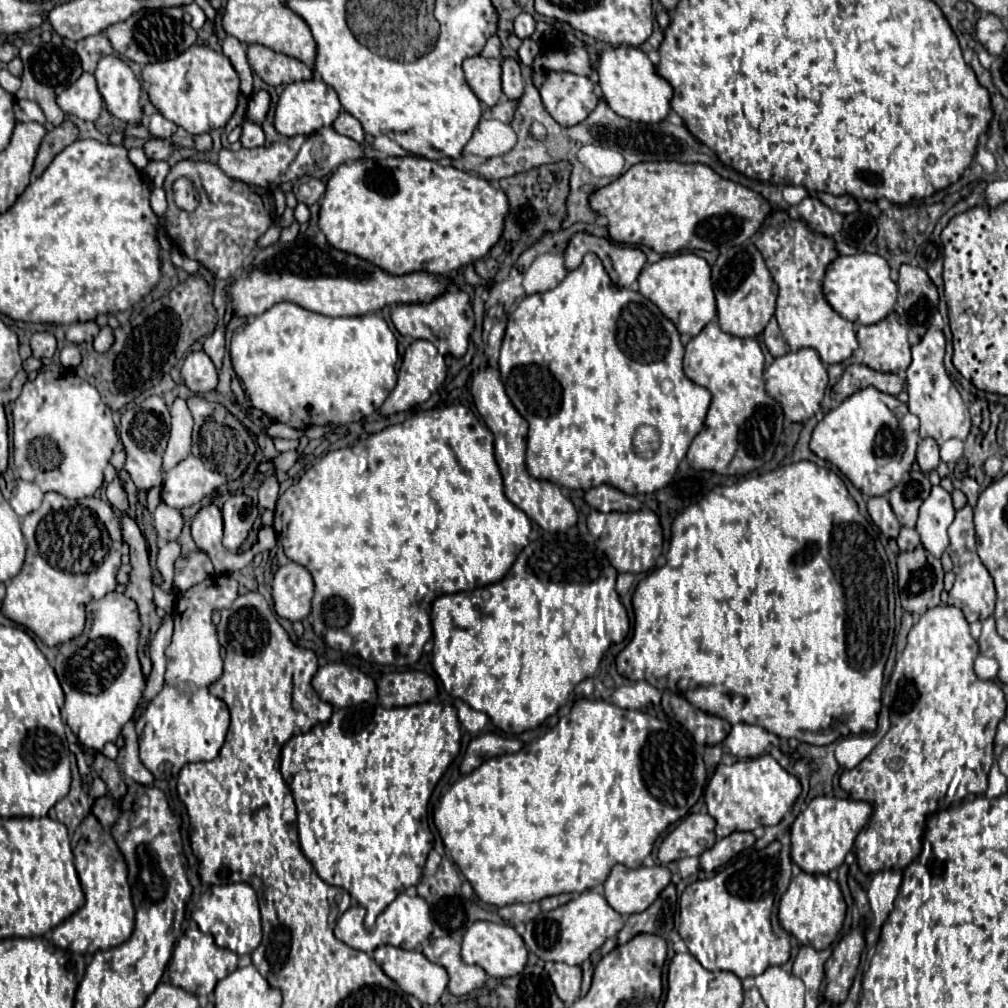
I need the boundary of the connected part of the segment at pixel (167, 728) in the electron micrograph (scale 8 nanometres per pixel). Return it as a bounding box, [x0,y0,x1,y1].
[135,576,238,780]

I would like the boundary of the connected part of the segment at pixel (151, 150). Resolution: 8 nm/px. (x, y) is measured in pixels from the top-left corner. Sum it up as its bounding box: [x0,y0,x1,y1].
[144,140,172,160]

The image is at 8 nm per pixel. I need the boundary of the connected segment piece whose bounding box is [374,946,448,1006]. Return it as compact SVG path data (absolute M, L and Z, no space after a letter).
M380 946L374 952L374 960L384 970L384 974L390 976L406 994L416 996L424 1004L430 1004L430 1006L436 1004L448 986L448 972L442 966L430 962L422 952L402 950L396 946Z

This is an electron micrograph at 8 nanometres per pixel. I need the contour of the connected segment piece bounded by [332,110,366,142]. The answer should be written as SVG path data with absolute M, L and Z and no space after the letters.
M346 110L340 112L340 116L334 120L332 128L334 128L338 134L348 136L348 138L352 138L352 140L356 140L356 142L364 142L364 138L366 138L360 122L358 122L352 114L348 114Z

